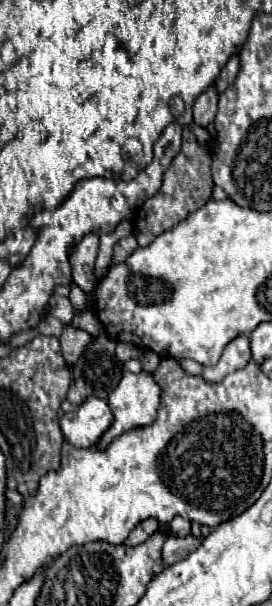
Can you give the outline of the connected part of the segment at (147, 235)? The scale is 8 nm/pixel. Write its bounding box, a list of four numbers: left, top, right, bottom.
[136,127,212,247]

